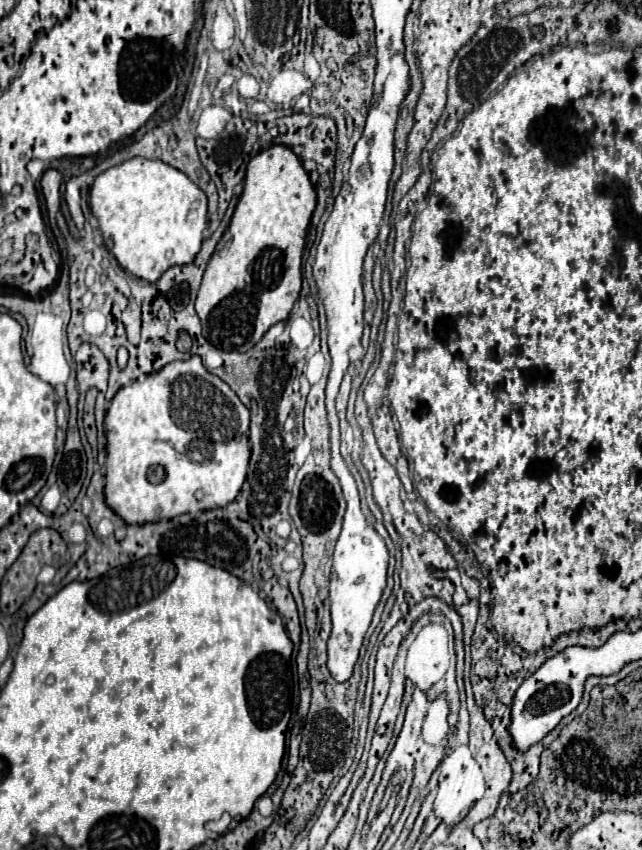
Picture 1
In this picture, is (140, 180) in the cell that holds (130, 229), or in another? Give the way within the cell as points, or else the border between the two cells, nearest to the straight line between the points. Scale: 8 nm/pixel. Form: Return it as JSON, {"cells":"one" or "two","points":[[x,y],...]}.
{"cells":"one","points":[[129,202]]}

